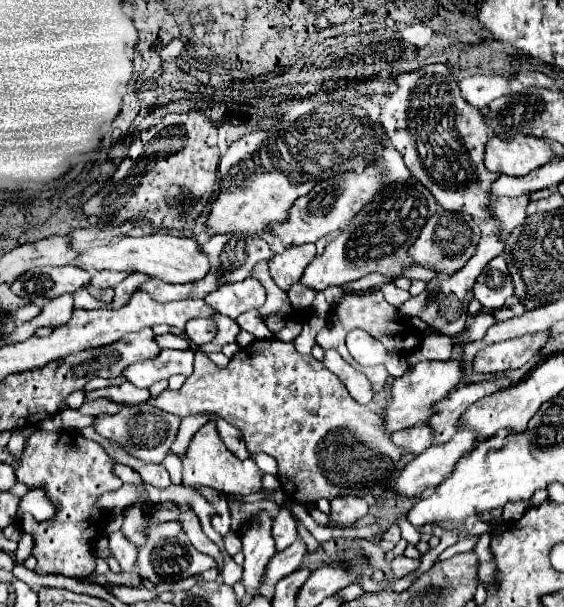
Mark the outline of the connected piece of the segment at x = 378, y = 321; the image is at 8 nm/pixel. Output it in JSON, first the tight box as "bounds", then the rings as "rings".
{"bounds":[318,290,420,364],"rings":[[[370,290],[370,292],[364,292],[364,294],[344,294],[340,304],[336,304],[334,310],[330,312],[330,316],[328,316],[330,328],[324,328],[324,330],[318,332],[318,346],[324,348],[324,350],[328,350],[328,348],[336,350],[346,362],[352,364],[354,360],[352,360],[352,356],[346,350],[344,338],[346,338],[346,334],[350,330],[360,328],[360,330],[366,330],[368,334],[372,334],[376,340],[380,340],[386,348],[394,350],[396,354],[406,354],[408,350],[412,350],[414,346],[420,344],[420,336],[410,326],[406,326],[404,322],[396,322],[394,320],[394,312],[396,312],[396,308],[390,306],[384,300],[380,290]]]}

